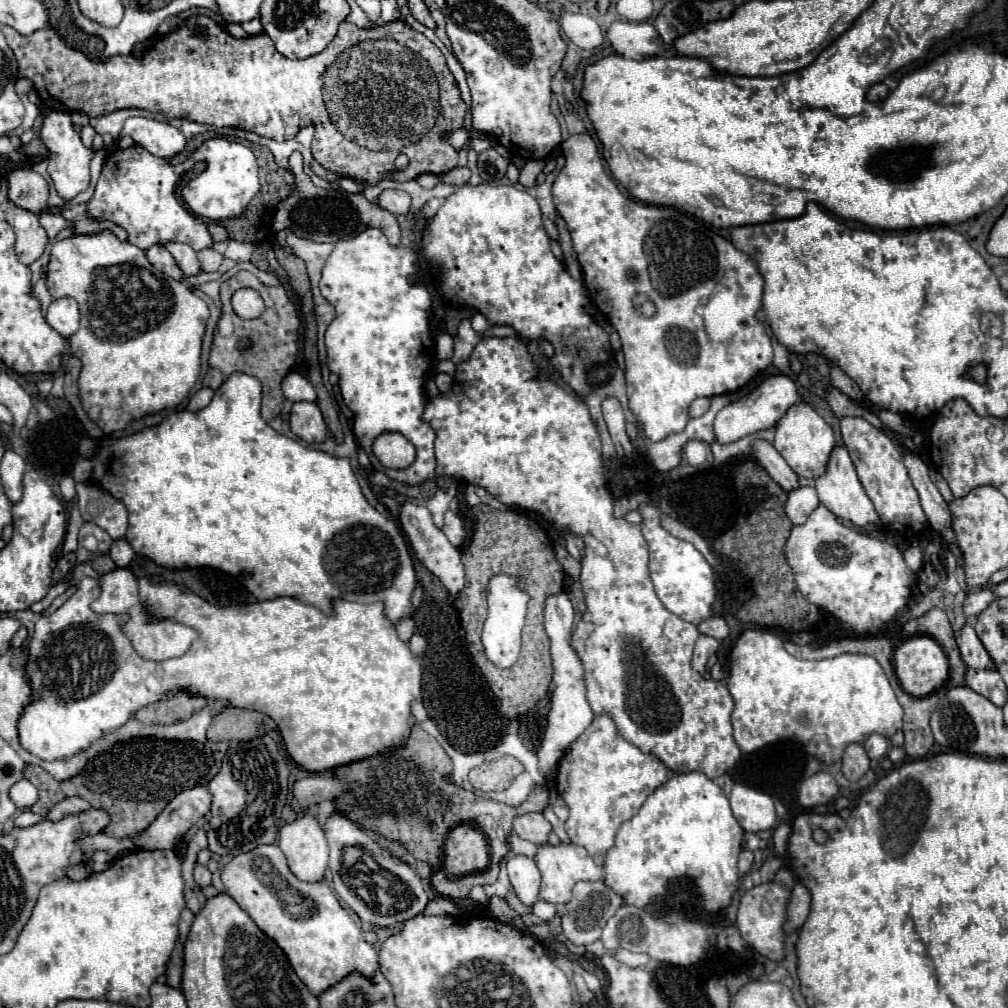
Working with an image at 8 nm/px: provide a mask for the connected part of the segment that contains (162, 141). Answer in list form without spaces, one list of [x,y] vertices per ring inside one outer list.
[[[128,118],[124,134],[132,136],[138,146],[160,158],[172,158],[186,146],[186,138],[178,128],[152,118]]]

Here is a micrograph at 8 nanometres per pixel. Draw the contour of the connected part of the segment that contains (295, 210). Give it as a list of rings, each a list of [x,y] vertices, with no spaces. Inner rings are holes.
[[[292,154],[290,156],[290,170],[296,176],[296,190],[290,194],[290,198],[282,200],[278,204],[272,228],[274,232],[278,230],[290,230],[296,236],[302,236],[306,240],[318,240],[318,242],[338,242],[338,240],[346,240],[356,236],[358,232],[362,232],[366,226],[378,228],[382,230],[390,244],[396,246],[400,244],[400,226],[394,214],[386,212],[384,208],[380,208],[378,204],[372,204],[366,200],[364,194],[348,194],[340,188],[336,190],[324,190],[318,188],[302,170],[302,160],[300,154]]]

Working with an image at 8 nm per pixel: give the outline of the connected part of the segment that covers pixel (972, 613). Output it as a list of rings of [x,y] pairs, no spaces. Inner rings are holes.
[[[976,590],[970,592],[964,600],[964,614],[968,620],[974,620],[990,602],[994,600],[994,594],[990,590]]]

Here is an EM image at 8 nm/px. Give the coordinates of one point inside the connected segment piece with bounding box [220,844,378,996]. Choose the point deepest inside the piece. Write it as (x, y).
(323, 944)

